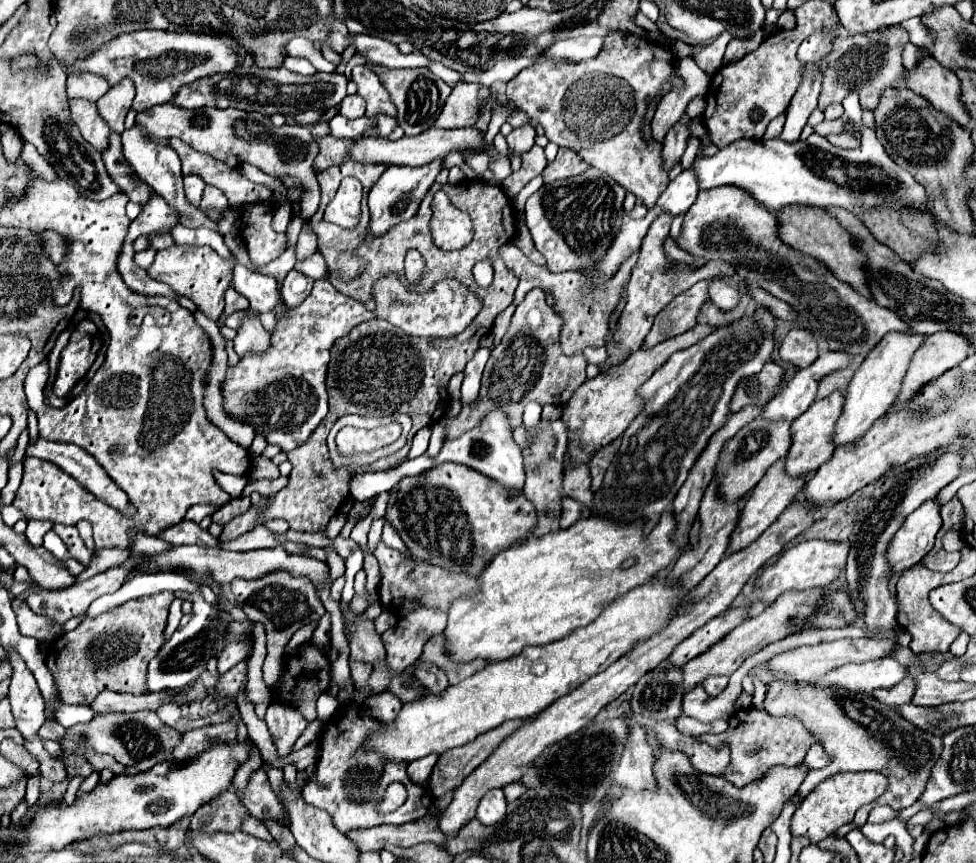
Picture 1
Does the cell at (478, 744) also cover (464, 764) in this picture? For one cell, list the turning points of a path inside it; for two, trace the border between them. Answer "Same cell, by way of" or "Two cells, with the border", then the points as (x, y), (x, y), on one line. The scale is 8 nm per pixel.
Same cell, by way of (469, 754)

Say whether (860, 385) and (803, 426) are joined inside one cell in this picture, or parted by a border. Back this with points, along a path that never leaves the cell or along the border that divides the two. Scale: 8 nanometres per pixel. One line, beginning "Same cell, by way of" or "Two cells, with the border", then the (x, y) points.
Two cells, with the border (836, 446), (833, 446), (832, 440), (833, 434), (836, 432), (837, 420), (840, 418), (841, 412), (844, 410), (844, 391)

